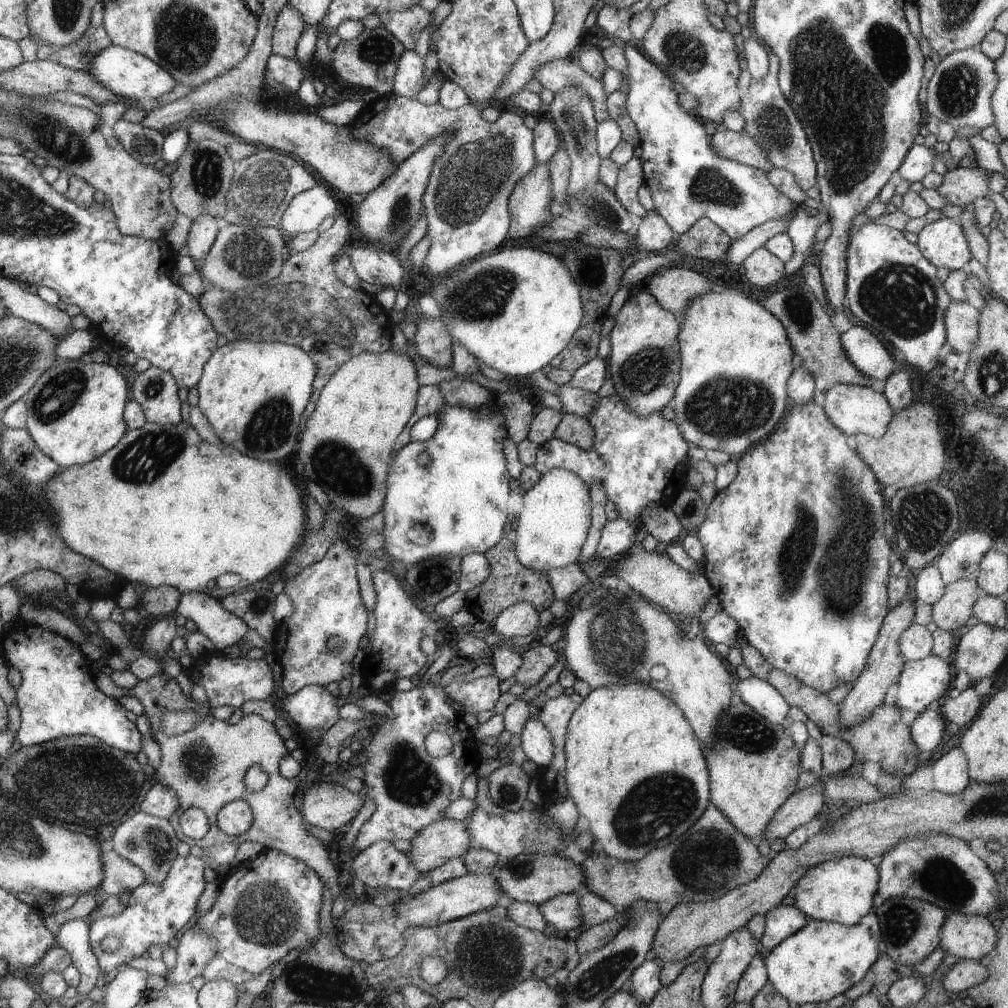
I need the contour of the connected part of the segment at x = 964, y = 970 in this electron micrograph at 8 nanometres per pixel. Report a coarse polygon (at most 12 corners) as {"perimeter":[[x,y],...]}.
{"perimeter":[[959,960],[943,978],[953,996],[963,996],[989,978],[979,960]]}

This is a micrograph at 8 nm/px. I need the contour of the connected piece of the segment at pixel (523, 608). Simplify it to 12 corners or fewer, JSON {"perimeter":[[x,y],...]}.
{"perimeter":[[527,602],[505,608],[489,632],[529,636],[539,614]]}

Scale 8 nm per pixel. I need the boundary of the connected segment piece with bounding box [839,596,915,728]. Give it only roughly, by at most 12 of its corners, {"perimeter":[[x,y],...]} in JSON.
{"perimeter":[[913,600],[889,608],[865,668],[839,704],[841,726],[889,700],[905,664]]}

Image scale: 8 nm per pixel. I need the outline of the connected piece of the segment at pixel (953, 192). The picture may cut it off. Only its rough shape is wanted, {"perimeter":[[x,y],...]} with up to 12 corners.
{"perimeter":[[955,168],[939,194],[965,208],[991,194],[981,168]]}

